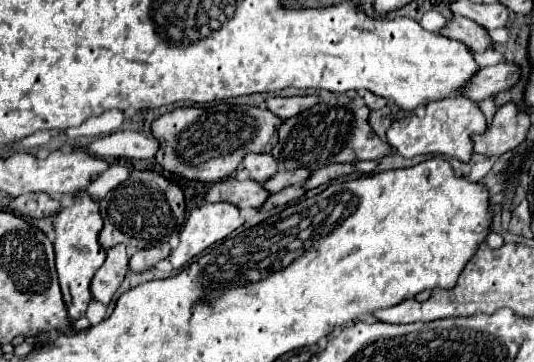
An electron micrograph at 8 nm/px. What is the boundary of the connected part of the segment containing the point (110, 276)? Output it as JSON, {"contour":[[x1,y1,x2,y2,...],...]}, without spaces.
{"contour":[[115,245,113,249,109,249,105,263,99,267,95,277,91,279,93,299,107,305,123,281,127,273,127,265,129,265,129,255,125,251,125,245]]}

